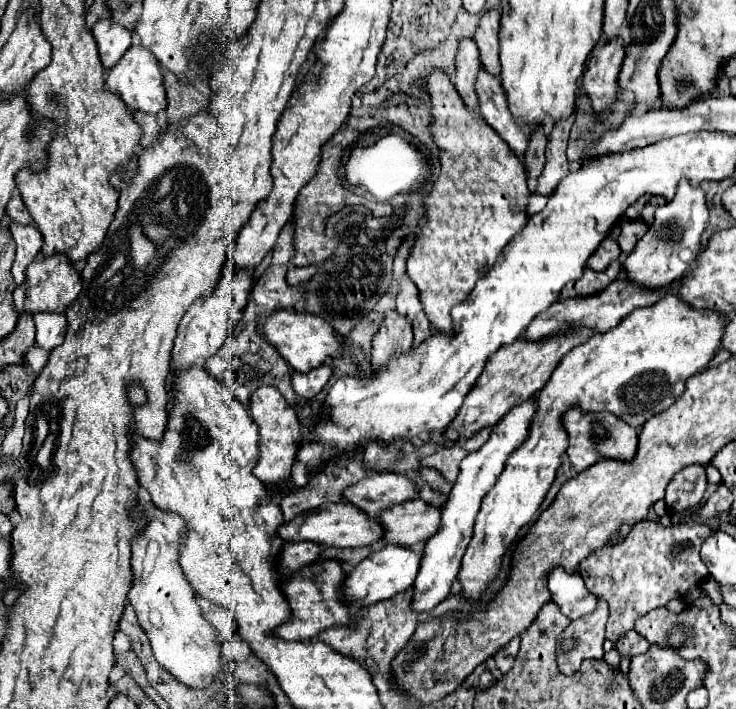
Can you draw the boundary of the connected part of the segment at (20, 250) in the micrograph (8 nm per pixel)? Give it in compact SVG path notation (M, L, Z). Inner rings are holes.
M11 222L9 224L9 230L11 230L11 236L17 244L17 256L15 256L15 262L13 262L13 278L17 284L23 284L25 280L25 270L27 266L37 258L41 246L43 246L43 236L41 232L35 228L35 226L23 226L23 224L17 224L17 222Z

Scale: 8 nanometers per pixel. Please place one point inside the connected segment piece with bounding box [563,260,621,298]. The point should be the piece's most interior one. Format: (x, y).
(591, 282)

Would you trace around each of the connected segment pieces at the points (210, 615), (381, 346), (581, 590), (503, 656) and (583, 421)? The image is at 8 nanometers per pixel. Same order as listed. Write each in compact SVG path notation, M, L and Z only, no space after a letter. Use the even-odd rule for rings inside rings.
M199 598L199 606L201 606L205 618L217 628L217 640L227 642L229 638L237 636L237 622L223 606L213 604L213 602L205 600L205 598Z
M397 310L387 312L377 336L373 338L373 352L371 352L373 374L379 372L379 368L387 362L387 358L409 352L411 342L413 342L413 332L407 316L399 314Z
M555 568L549 574L549 590L553 602L571 620L587 616L597 608L597 596L585 588L583 578L577 572L567 574L563 568Z
M513 638L507 646L503 646L497 654L495 654L495 660L497 660L497 668L507 674L511 668L513 668L513 662L515 662L515 656L519 652L519 638Z
M571 406L563 414L563 428L569 432L569 448L567 456L577 472L583 472L591 464L595 464L601 458L617 458L617 460L631 460L637 450L637 430L623 422L617 416L611 416L607 412L581 412L579 406Z

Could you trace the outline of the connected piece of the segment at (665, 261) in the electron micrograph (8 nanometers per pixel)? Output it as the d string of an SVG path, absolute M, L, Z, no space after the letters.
M681 180L677 186L677 194L665 206L655 210L655 222L649 232L637 242L635 250L625 260L627 278L639 286L661 288L679 280L697 260L701 248L701 234L709 224L709 206L705 200L705 190L701 186L691 184L689 180Z

